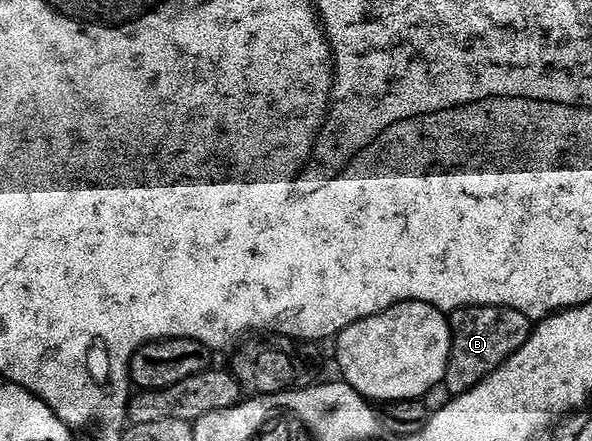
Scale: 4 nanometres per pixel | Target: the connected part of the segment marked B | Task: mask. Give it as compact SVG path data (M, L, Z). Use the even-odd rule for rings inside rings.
M466 305L449 317L451 350L445 378L452 394L468 393L491 373L496 373L522 345L531 338L532 318L504 305Z

